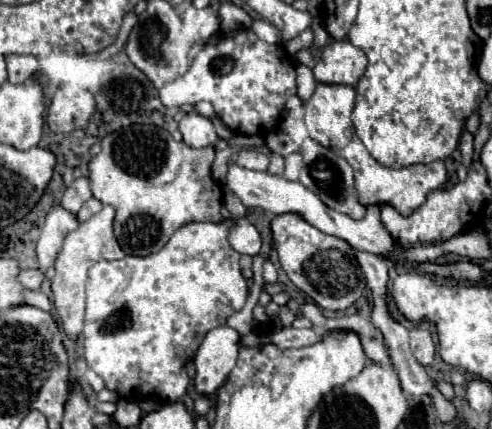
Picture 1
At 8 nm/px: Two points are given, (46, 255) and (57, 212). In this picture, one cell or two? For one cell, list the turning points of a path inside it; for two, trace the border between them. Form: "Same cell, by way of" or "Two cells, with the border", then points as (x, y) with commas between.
Same cell, by way of (53, 234)

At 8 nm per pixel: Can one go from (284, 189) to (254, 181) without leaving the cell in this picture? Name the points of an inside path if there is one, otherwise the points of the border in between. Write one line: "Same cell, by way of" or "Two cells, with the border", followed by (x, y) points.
Same cell, by way of (269, 185)

